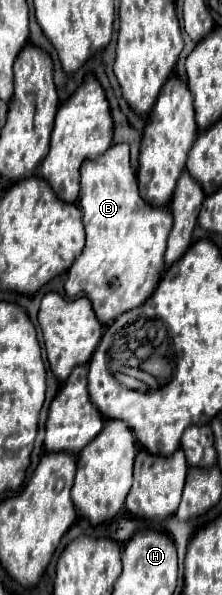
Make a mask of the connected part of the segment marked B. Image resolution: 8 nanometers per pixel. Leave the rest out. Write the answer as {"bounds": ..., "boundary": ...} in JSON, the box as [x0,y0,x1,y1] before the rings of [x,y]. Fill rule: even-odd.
{"bounds":[64,143,172,325],"boundary":[[[126,143],[112,145],[98,159],[86,159],[80,175],[78,205],[82,207],[86,245],[68,269],[64,289],[68,297],[88,297],[98,321],[108,325],[124,311],[142,305],[154,293],[164,271],[164,251],[172,217],[170,209],[146,205],[138,195],[138,181]]]}

